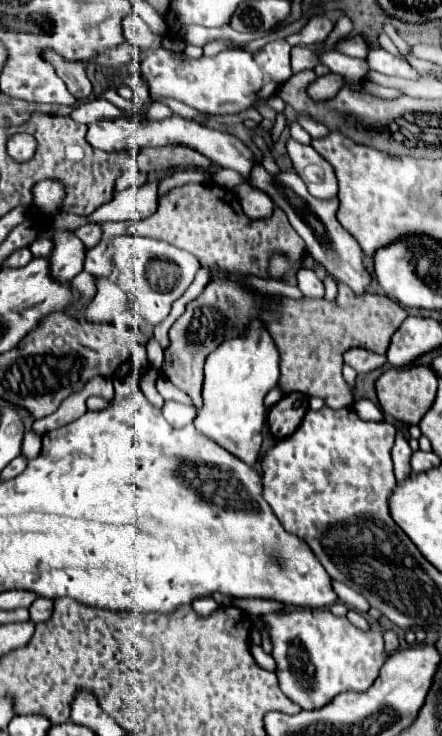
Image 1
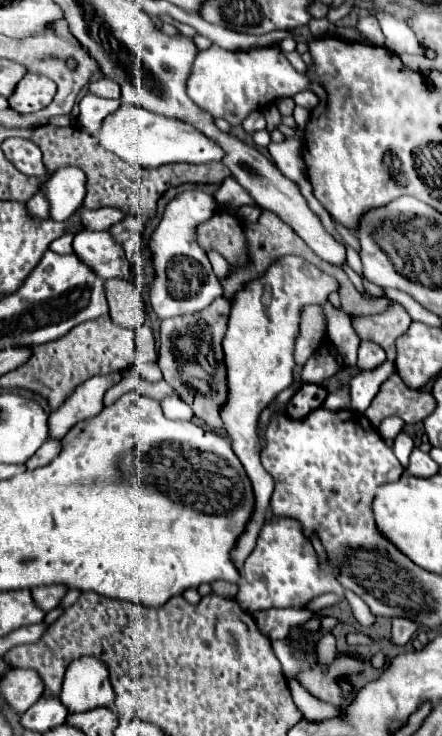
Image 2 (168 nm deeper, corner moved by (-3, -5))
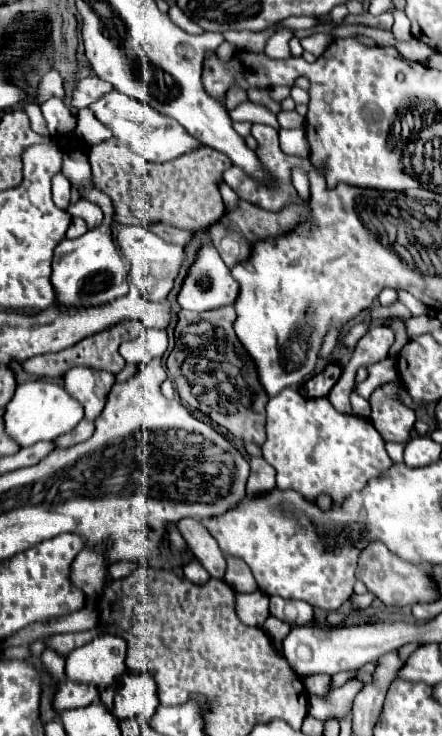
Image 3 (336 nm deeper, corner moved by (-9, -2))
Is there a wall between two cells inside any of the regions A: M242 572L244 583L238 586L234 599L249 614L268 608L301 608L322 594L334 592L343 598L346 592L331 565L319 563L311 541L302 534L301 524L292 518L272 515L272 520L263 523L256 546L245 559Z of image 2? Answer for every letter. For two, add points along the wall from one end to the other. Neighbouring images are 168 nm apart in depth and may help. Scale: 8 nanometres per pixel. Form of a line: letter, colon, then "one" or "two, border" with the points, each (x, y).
A: one

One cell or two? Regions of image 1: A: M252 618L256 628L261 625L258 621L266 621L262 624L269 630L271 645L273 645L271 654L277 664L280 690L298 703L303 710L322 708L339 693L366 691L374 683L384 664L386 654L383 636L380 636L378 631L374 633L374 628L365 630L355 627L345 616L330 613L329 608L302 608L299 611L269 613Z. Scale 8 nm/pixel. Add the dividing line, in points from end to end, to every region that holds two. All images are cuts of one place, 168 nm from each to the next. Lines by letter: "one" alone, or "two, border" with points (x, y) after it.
A: one

